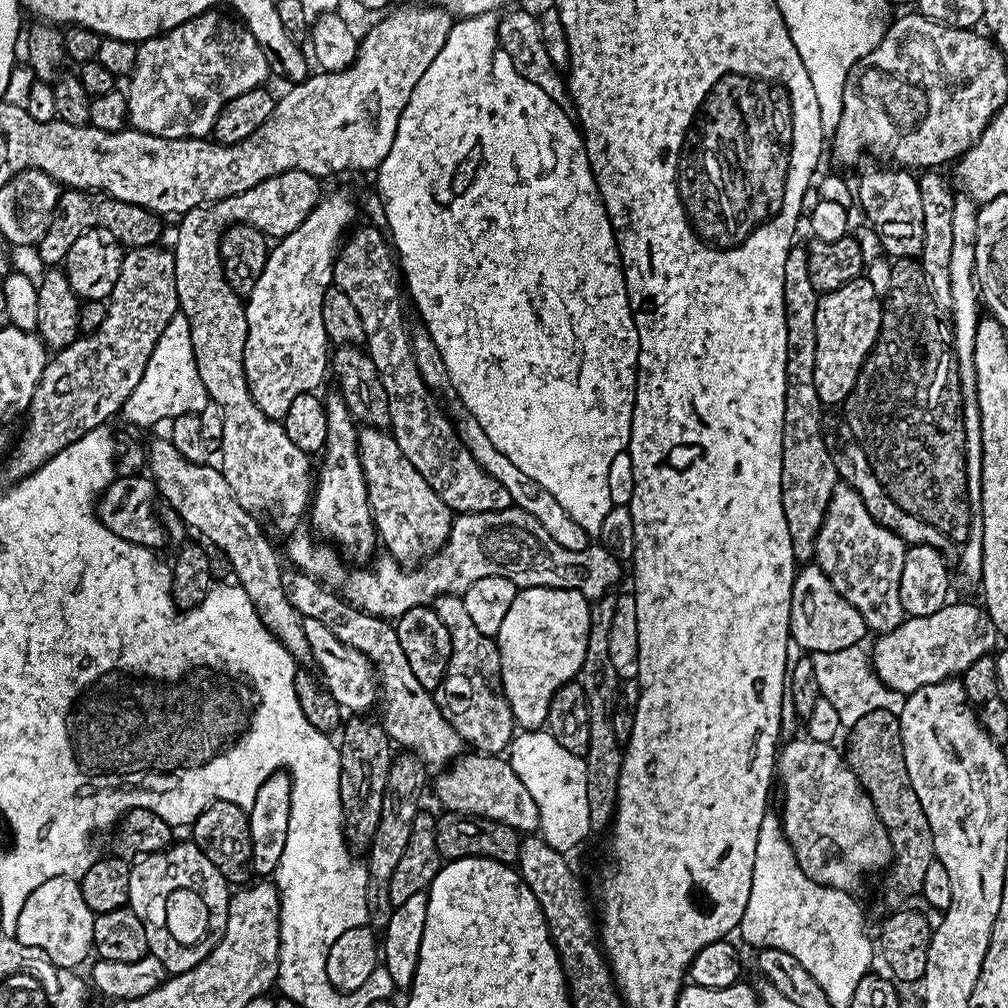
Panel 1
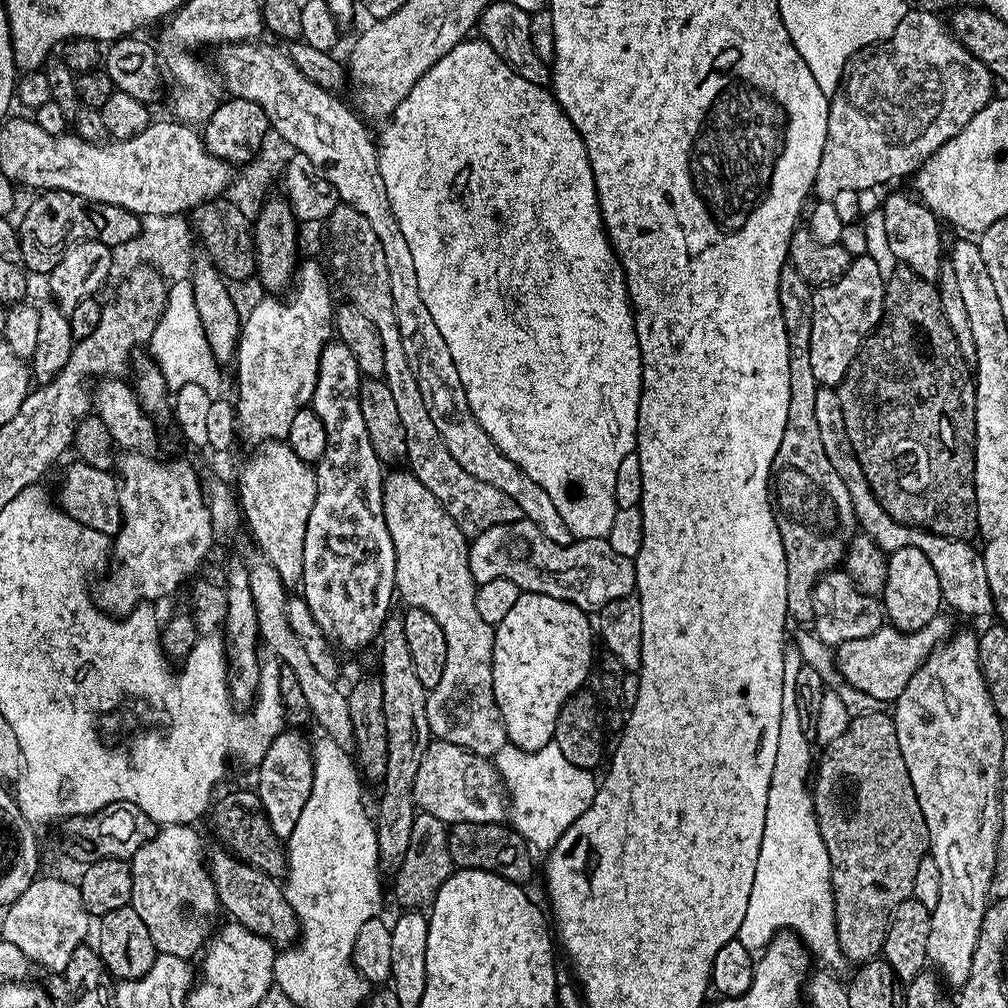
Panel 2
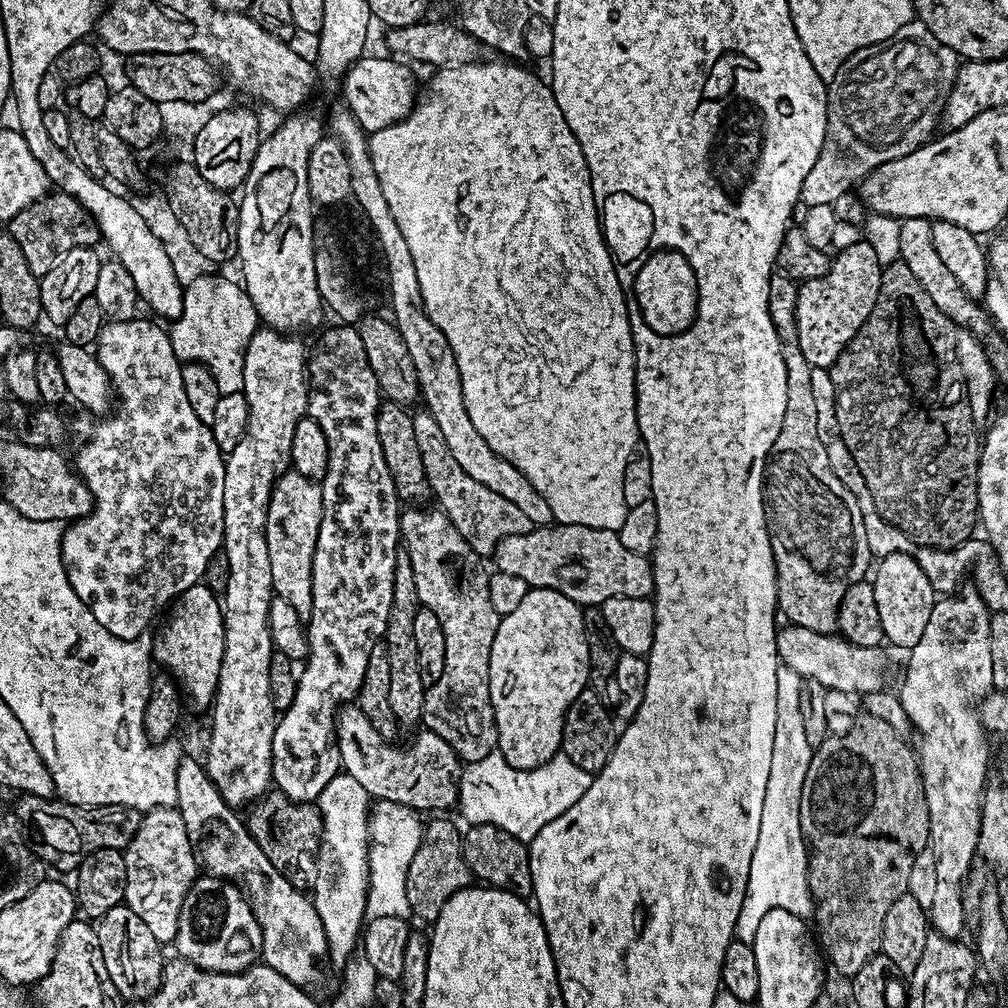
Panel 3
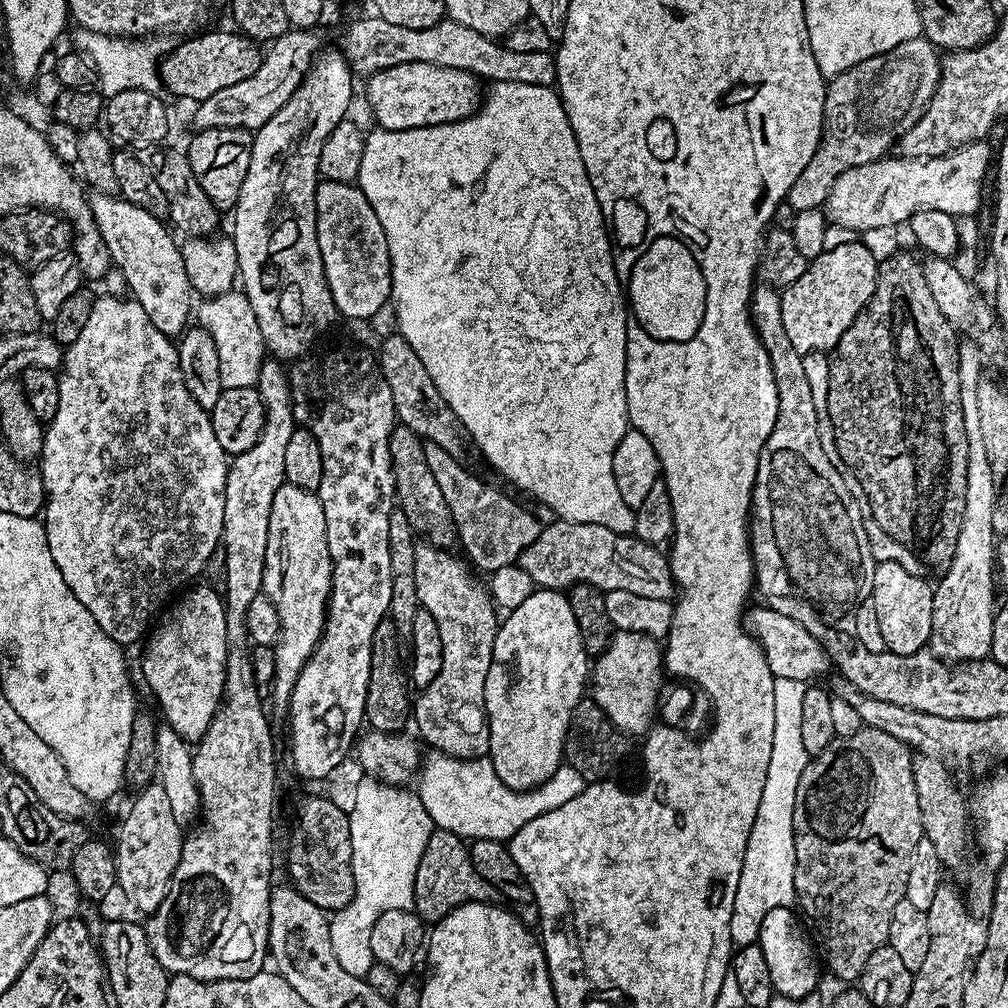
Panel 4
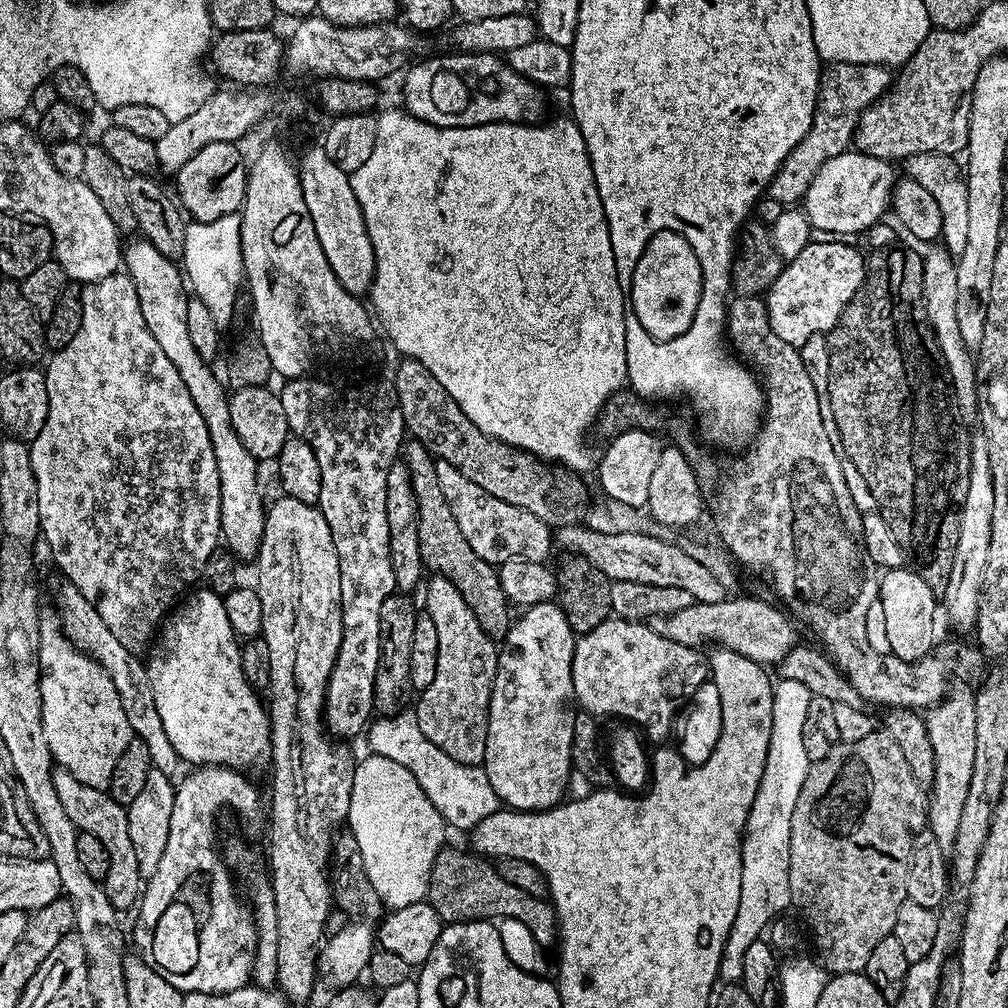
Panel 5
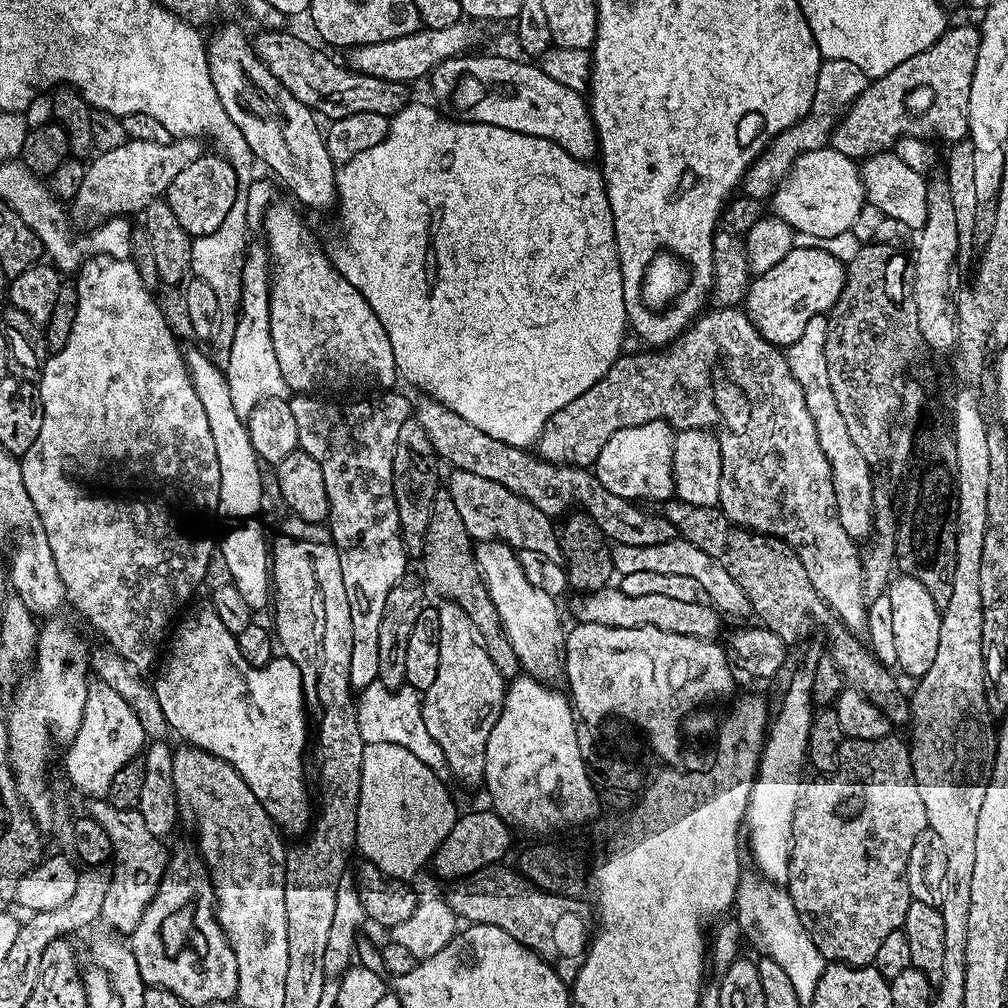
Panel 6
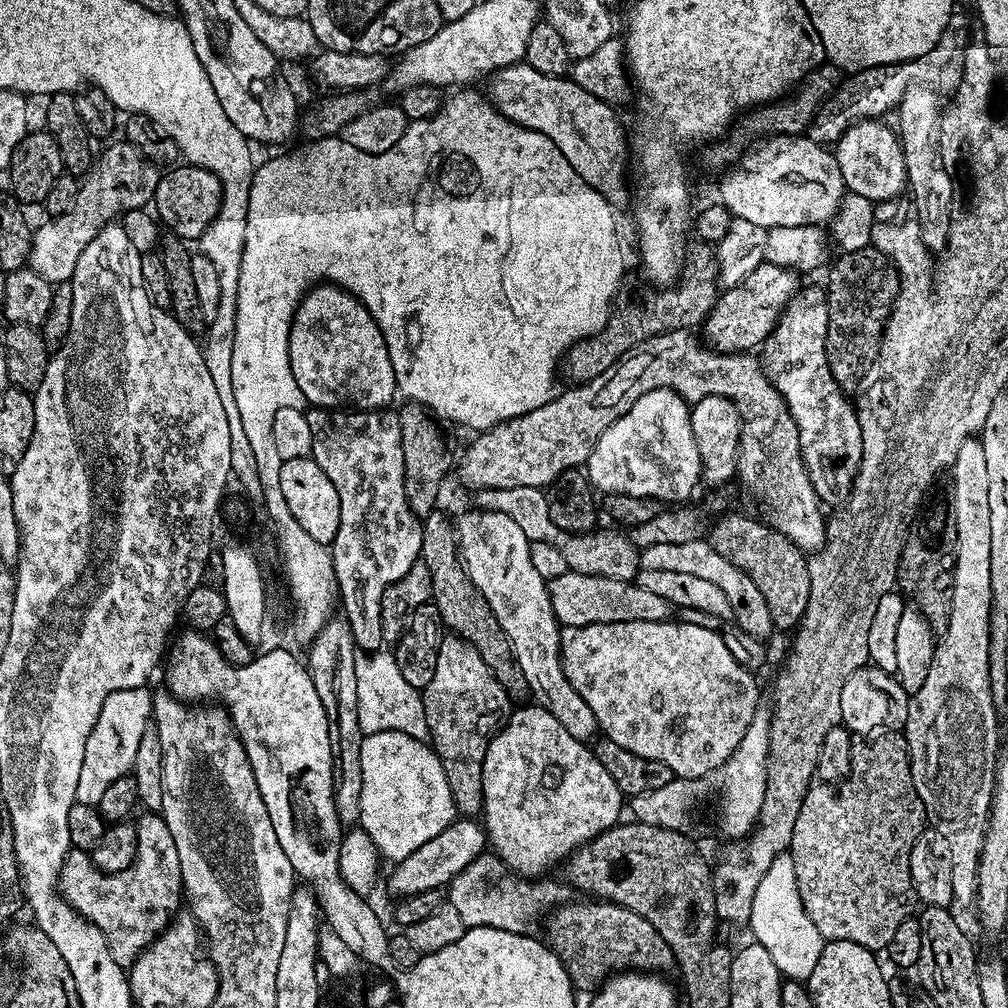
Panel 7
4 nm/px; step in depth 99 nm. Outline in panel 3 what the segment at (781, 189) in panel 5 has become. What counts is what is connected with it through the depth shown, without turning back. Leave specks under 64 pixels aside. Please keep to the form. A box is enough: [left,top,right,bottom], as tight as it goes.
[800,18,961,208]

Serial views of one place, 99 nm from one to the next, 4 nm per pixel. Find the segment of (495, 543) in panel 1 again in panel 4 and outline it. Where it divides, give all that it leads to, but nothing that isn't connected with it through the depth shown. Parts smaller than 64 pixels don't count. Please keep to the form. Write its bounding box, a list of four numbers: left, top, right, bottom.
[518,518,677,600]

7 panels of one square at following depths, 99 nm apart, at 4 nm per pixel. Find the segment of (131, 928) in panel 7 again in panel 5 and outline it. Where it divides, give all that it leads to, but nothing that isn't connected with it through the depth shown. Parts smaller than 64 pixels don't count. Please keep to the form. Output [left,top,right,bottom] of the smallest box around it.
[52,767,144,912]

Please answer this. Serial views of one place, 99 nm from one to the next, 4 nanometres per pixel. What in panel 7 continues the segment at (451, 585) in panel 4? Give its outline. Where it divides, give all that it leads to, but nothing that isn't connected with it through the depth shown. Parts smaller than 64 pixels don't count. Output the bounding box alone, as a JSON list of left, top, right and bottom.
[422,635,513,818]

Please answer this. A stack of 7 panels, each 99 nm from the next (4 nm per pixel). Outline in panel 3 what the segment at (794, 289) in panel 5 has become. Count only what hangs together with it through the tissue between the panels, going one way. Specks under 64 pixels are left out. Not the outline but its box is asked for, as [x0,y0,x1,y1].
[796,244,882,369]

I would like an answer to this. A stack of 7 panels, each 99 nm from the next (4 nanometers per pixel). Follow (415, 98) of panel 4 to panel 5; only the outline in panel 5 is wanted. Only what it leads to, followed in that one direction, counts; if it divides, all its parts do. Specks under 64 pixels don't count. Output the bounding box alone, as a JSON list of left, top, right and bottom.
[403,52,545,128]

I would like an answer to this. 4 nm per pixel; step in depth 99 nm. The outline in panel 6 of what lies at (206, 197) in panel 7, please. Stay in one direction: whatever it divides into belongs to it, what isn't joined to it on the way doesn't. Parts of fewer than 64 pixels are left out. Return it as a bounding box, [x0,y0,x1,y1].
[166,154,241,238]

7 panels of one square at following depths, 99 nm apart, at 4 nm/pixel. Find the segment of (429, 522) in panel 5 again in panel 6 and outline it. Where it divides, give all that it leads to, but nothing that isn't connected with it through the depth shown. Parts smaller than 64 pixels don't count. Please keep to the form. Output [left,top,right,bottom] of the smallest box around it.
[422,490,521,678]

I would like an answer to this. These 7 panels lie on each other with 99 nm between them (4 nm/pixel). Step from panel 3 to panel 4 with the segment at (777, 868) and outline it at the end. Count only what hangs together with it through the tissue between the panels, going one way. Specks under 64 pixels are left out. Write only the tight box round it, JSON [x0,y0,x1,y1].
[730,678,809,945]

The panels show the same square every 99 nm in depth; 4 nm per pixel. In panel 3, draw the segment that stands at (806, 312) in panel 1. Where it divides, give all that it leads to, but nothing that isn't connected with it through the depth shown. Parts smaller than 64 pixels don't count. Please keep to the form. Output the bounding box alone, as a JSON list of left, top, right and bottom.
[764,274,873,633]

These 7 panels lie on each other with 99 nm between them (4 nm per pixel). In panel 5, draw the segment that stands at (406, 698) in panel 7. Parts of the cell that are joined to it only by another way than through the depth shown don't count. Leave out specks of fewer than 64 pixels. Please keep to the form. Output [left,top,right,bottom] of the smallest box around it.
[365,710,500,831]

